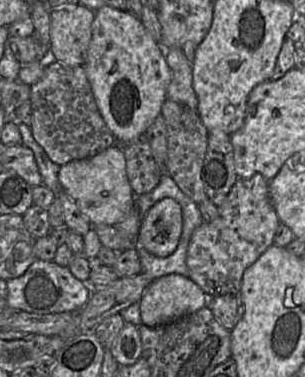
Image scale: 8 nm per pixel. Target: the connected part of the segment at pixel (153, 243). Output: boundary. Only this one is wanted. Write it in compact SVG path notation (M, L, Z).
M173 198L154 204L142 219L138 243L152 255L163 258L177 248L182 231L182 210Z

